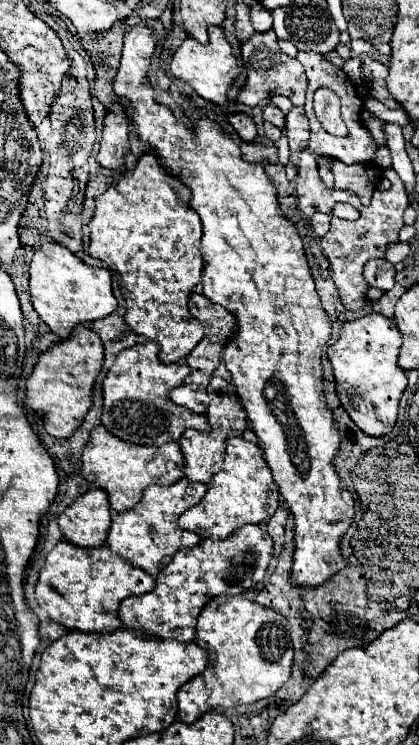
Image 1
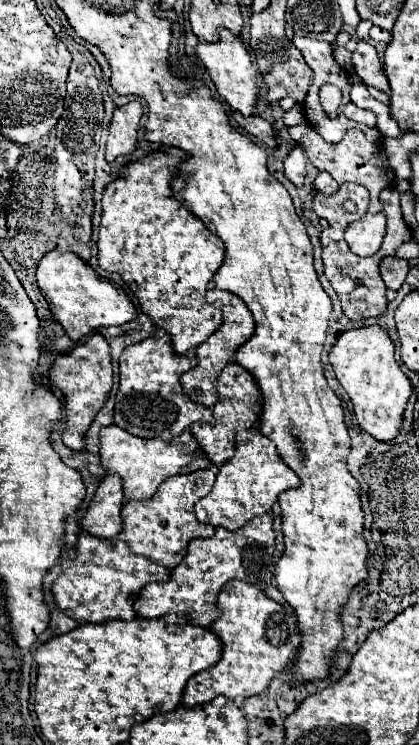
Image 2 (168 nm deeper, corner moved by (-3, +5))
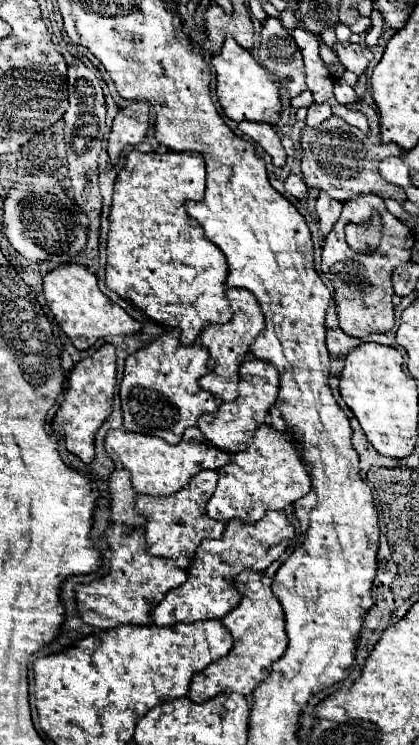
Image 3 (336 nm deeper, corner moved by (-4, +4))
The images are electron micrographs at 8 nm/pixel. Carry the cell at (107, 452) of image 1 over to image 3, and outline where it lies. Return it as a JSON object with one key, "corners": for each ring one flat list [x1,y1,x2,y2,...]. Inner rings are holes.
{"corners":[[189,428,177,446,169,446,165,440,157,436,133,434,127,430,109,430,105,436,105,450,115,462,117,468,125,468,131,472,131,484,137,494,149,496,169,496,179,488,187,486,189,478,193,478,201,470,219,470,231,458,229,454,217,450,199,428]]}

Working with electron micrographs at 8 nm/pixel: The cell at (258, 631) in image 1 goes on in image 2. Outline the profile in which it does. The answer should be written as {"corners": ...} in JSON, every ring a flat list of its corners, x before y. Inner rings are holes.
{"corners":[[240,579,226,583,218,595,218,607,222,609,222,615,212,623,212,631,222,641,222,659,208,671,200,671,188,679,182,697,184,707,208,703,218,695,228,699,258,695,268,687,274,673,282,671,288,665,288,659,296,653,296,643,292,639,296,635,294,615,252,583]]}

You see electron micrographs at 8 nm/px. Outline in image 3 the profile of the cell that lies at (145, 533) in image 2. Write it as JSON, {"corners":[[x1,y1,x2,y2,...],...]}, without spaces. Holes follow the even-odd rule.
{"corners":[[203,470,189,484,181,490,177,490,171,496,139,496,137,498,137,512,145,516,145,542,147,542,147,552,153,556,163,556,173,560,179,568,187,570,197,546,205,538,219,538,221,532,225,530,225,522,211,520,205,512,205,504,211,498,211,492,215,490,217,484,217,472,215,470]]}

